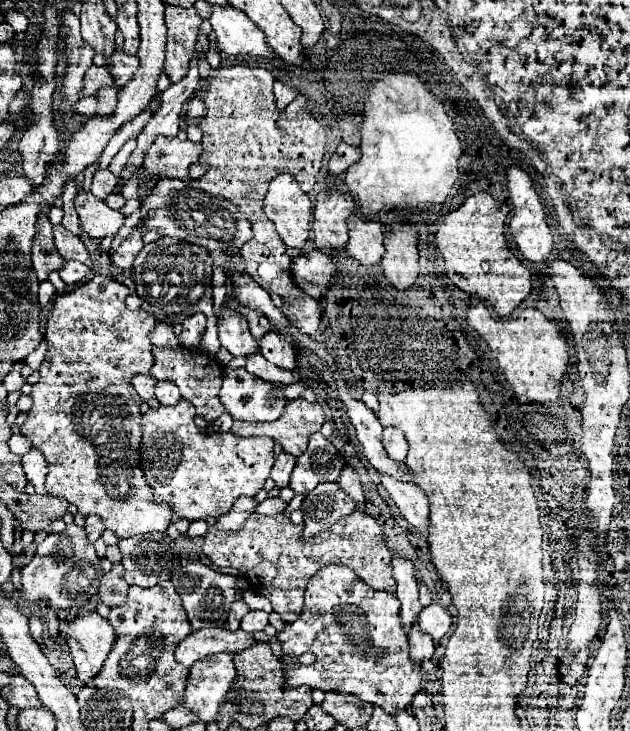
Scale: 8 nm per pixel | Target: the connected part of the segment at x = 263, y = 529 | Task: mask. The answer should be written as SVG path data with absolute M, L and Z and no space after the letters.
M356 511L336 521L330 529L316 533L310 541L302 541L302 531L304 525L294 525L284 513L274 517L252 513L240 531L222 531L212 525L204 537L204 555L216 567L238 569L240 575L250 583L250 589L270 599L274 611L286 623L296 621L302 613L306 581L318 569L322 569L322 565L342 563L378 591L386 591L396 583L390 561L392 553L386 547L382 527L372 515Z

